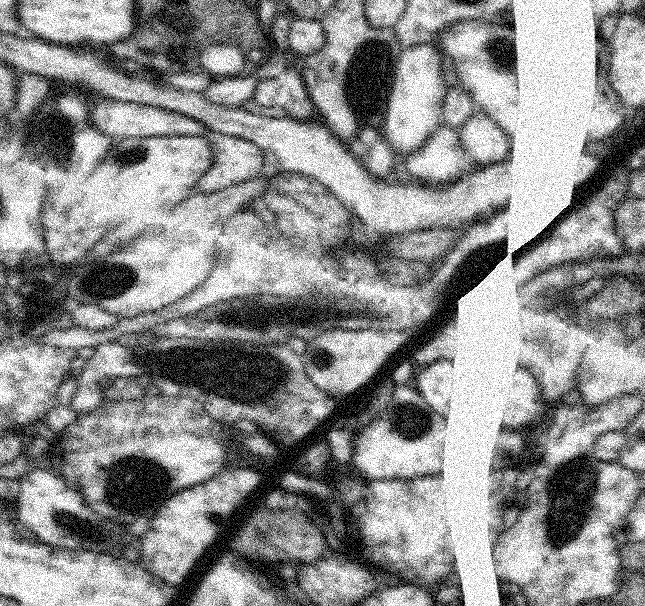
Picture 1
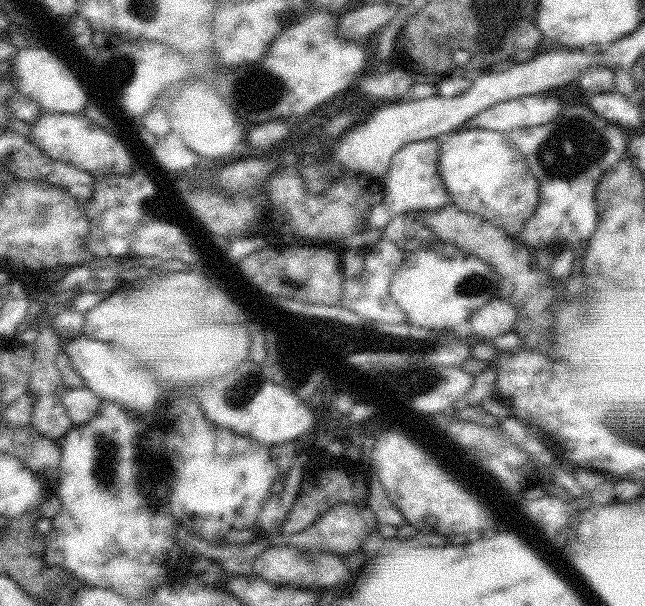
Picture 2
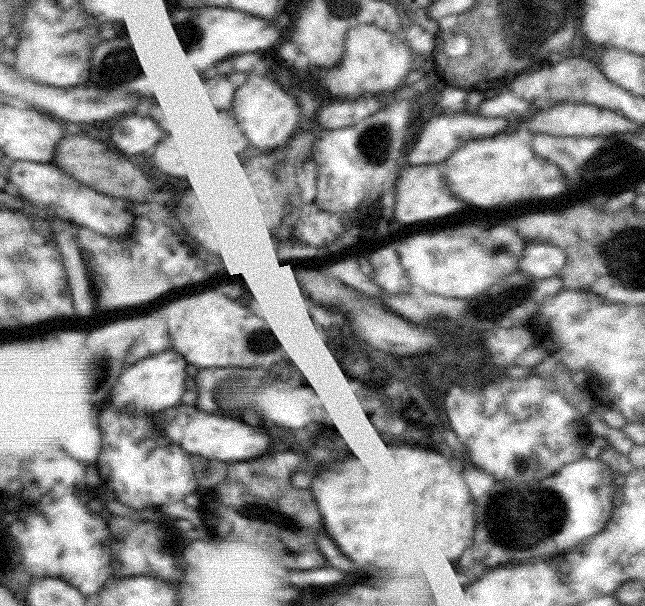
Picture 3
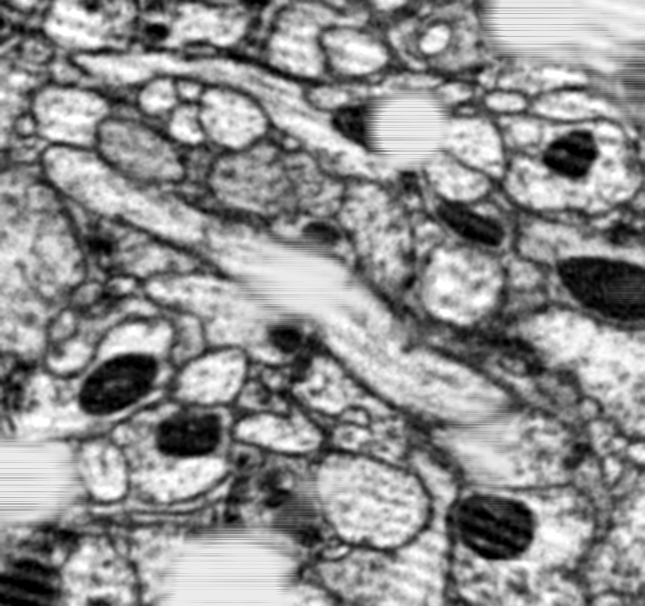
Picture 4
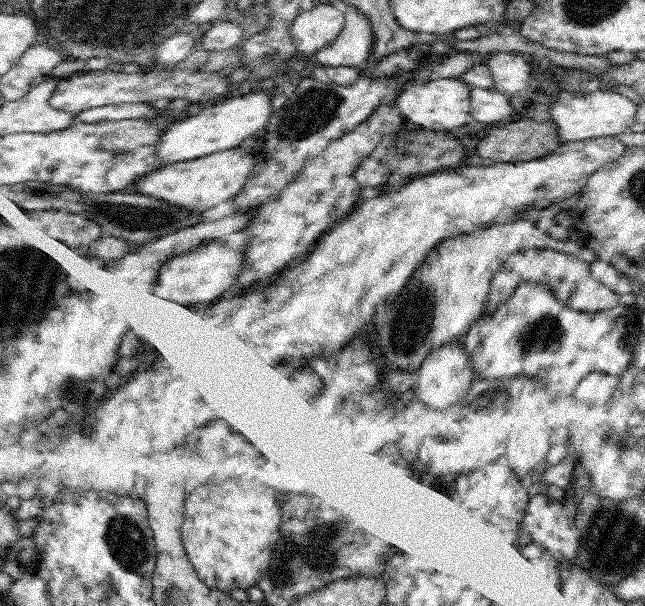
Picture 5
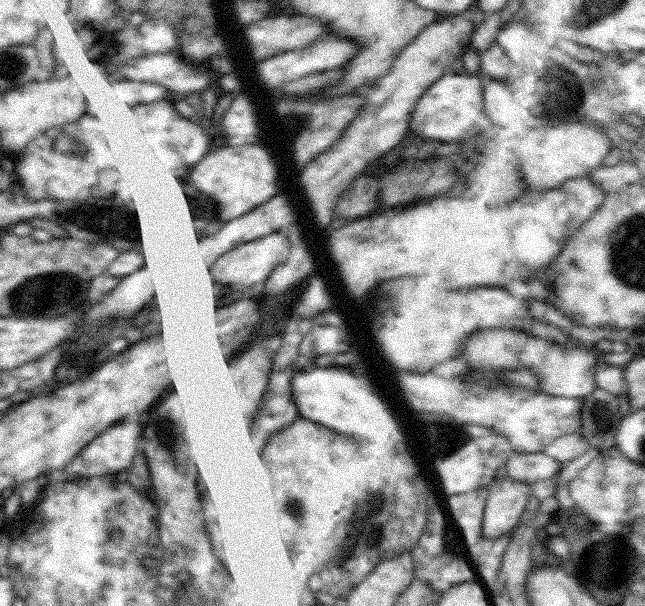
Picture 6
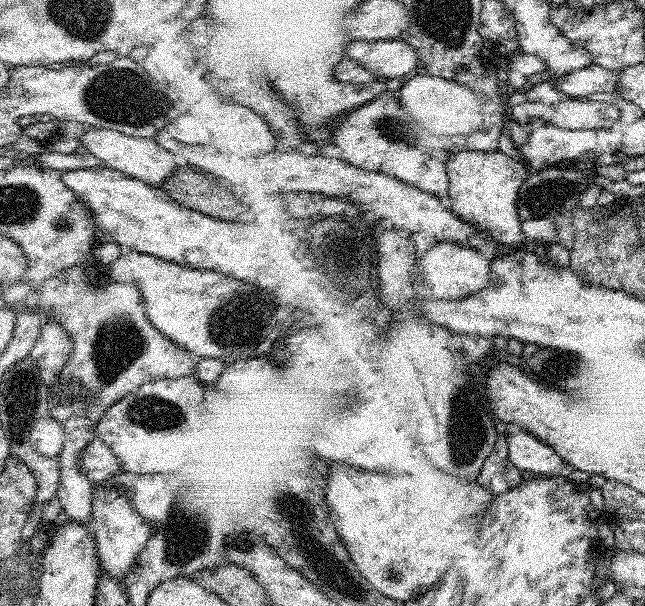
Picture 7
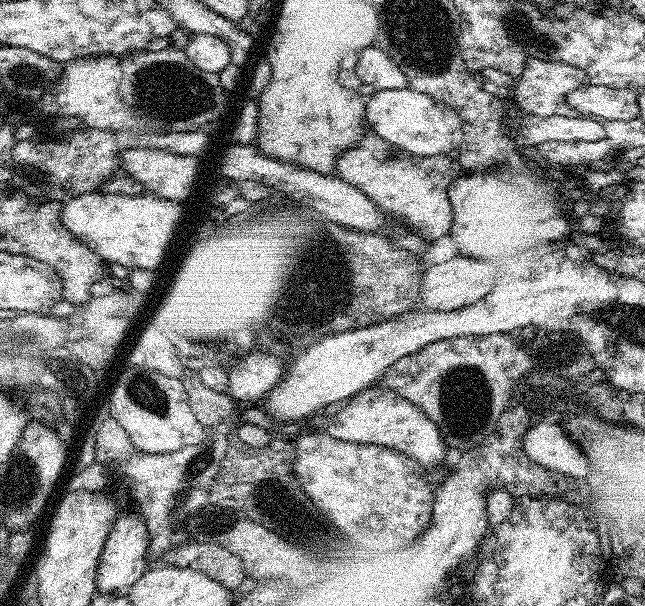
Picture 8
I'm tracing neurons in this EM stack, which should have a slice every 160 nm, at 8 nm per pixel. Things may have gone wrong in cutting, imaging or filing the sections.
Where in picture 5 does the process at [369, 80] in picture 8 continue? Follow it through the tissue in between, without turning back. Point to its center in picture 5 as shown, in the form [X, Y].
[352, 47]

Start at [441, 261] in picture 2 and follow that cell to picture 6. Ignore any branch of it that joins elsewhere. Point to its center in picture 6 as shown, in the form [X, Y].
[252, 262]

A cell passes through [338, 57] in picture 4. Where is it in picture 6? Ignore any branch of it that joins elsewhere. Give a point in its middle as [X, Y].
[269, 38]

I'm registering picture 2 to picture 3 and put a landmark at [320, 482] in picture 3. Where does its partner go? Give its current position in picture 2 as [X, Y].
[366, 445]

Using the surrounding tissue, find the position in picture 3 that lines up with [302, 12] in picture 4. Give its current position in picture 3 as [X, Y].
[344, 12]

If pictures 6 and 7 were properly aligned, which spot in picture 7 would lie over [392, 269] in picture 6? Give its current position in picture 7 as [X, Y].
[255, 283]

